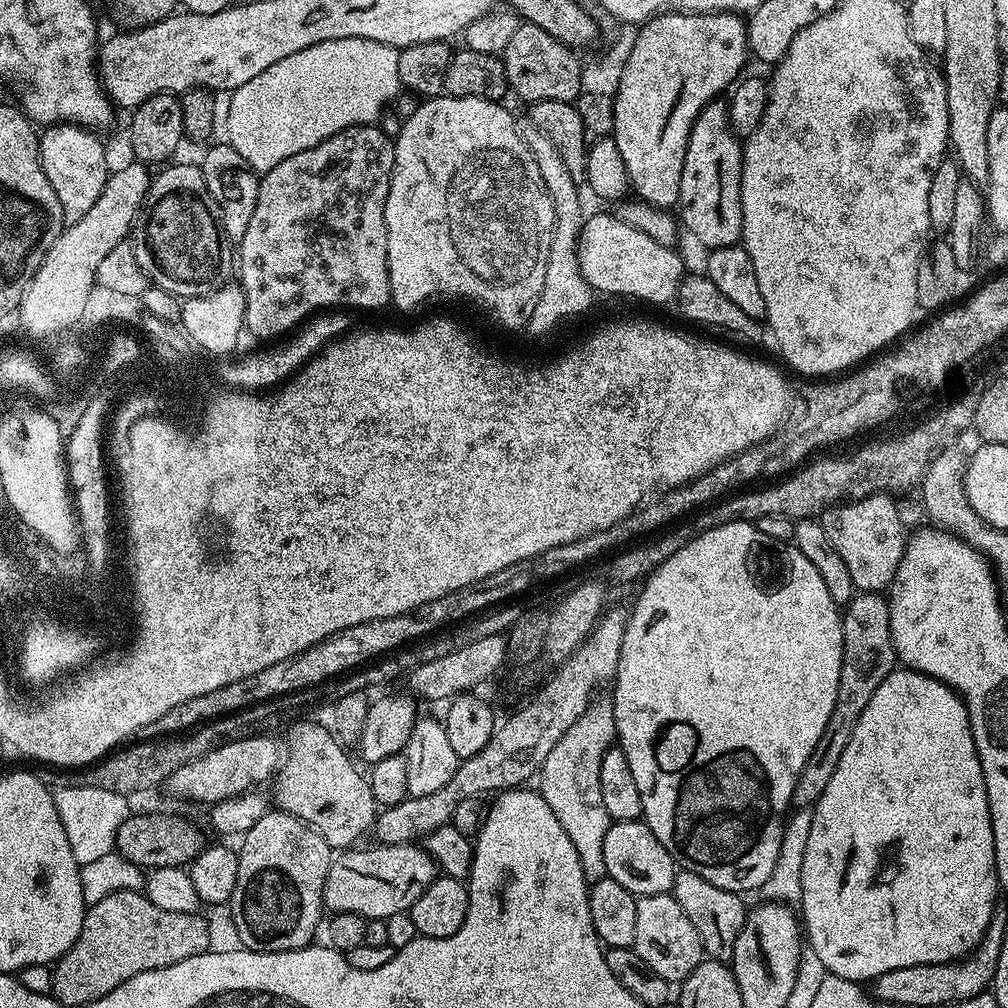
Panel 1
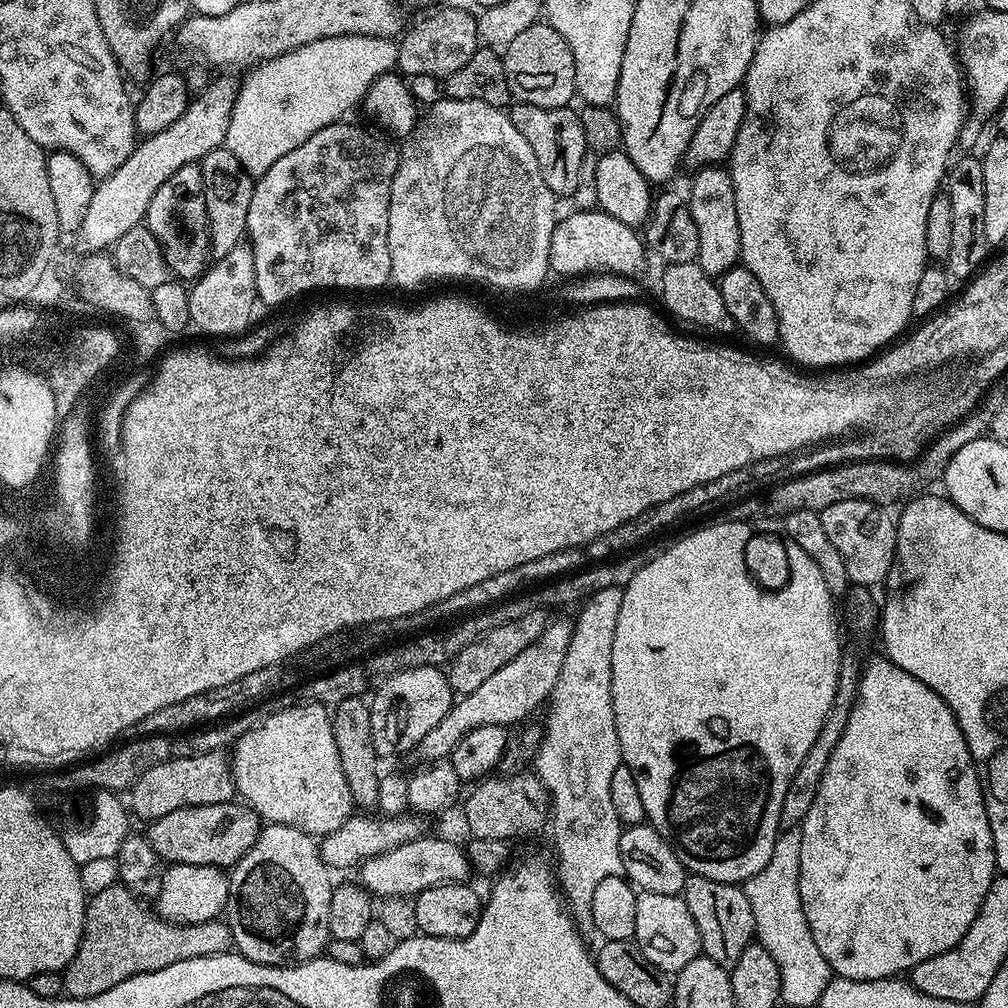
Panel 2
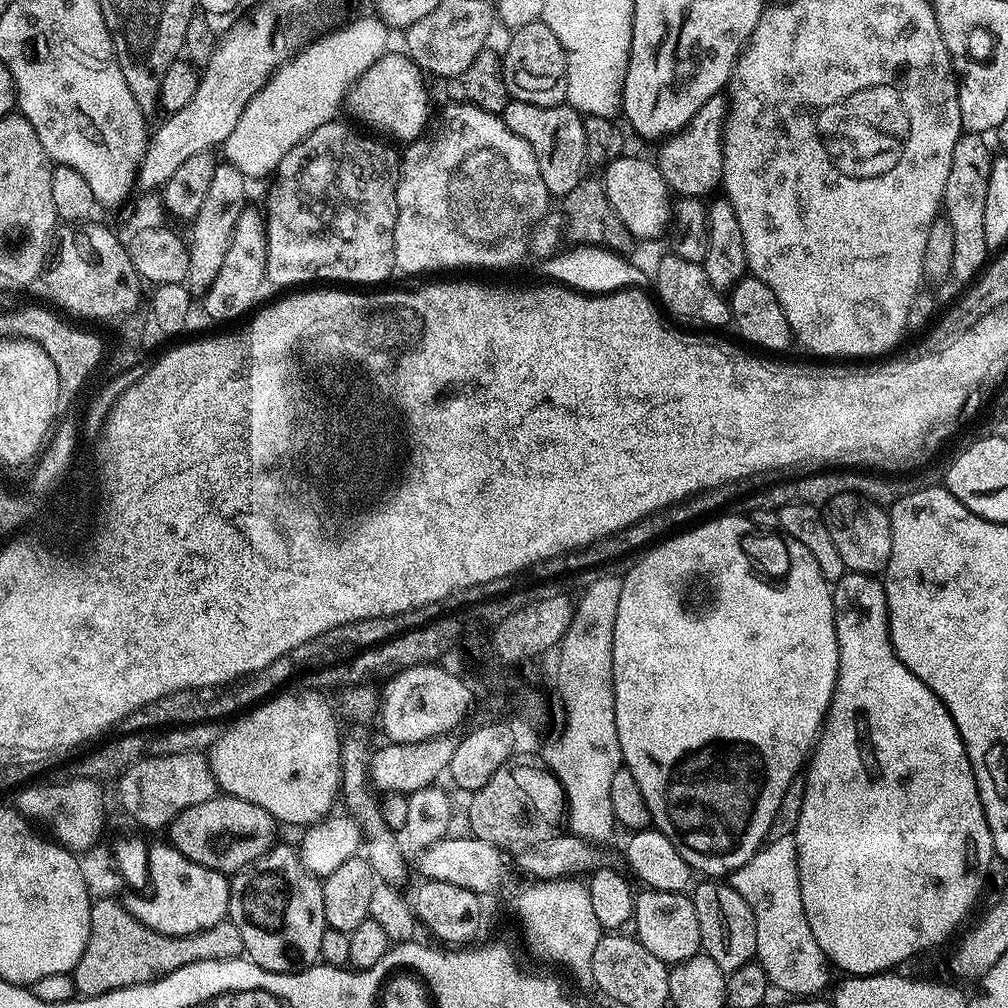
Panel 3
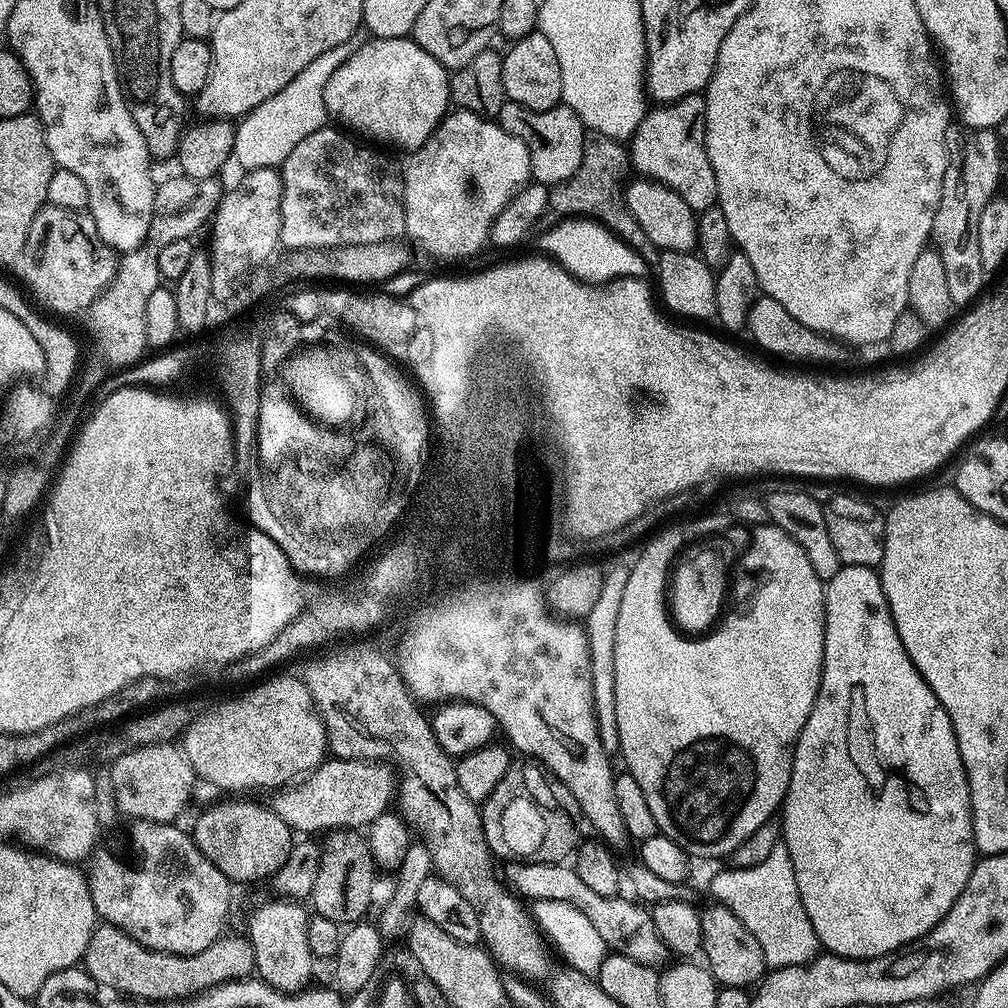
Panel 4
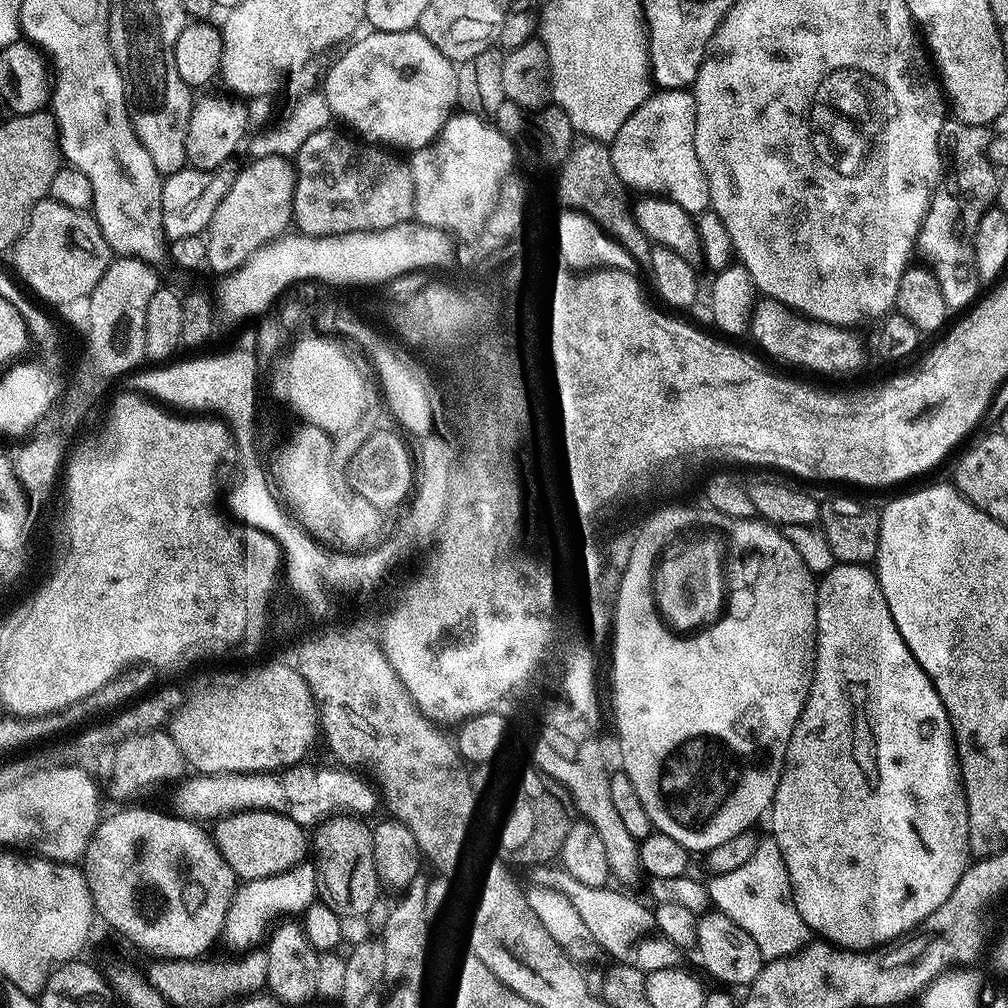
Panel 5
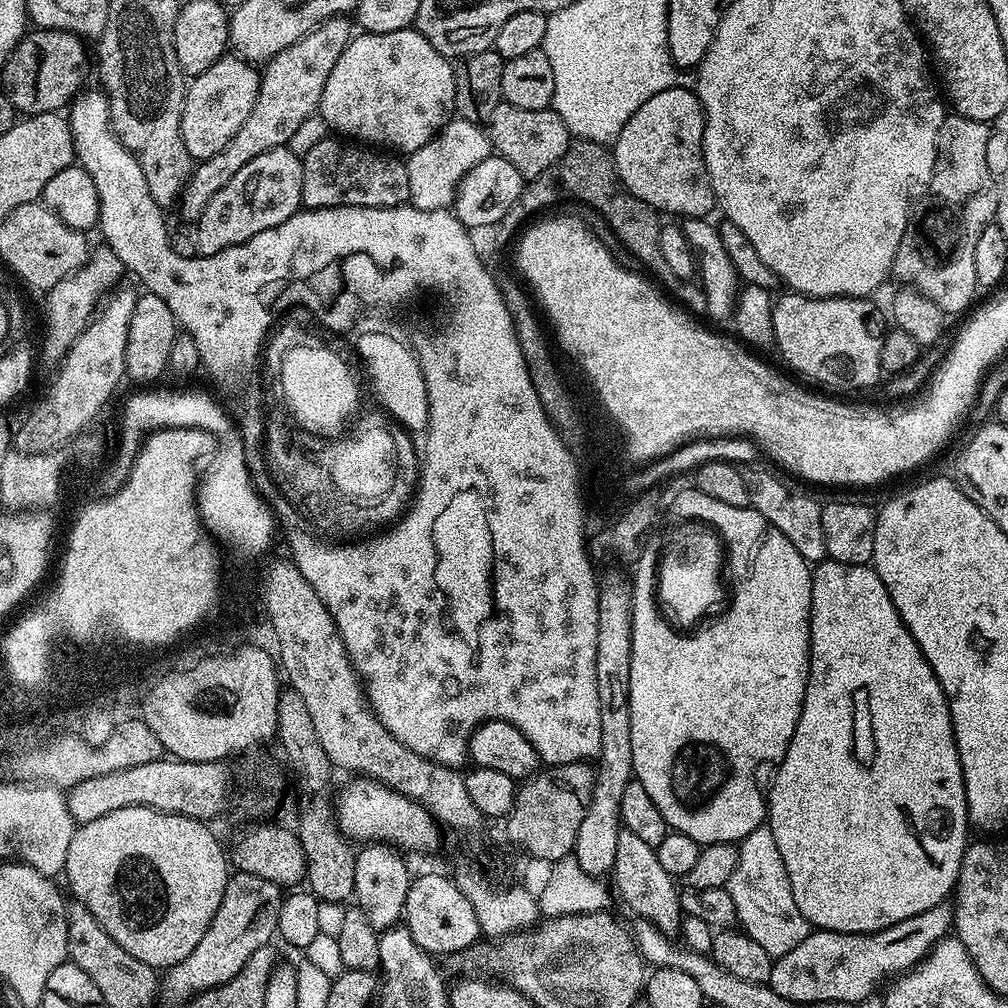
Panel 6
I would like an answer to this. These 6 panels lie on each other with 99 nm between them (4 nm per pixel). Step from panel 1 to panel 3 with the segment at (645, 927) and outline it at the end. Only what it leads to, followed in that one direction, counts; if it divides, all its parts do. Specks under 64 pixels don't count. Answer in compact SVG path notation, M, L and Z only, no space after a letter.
M640 890L635 893L632 920L636 929L636 939L654 954L663 964L669 966L689 960L701 951L698 914L692 905L691 895L682 892L663 892L662 890Z

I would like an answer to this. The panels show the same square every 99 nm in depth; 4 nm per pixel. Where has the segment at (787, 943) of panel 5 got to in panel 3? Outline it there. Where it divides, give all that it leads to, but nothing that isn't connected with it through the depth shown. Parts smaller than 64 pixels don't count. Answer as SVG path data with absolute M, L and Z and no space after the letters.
M787 836L765 843L750 862L730 873L730 883L754 914L755 959L769 985L789 992L792 998L812 998L823 993L820 991L828 984L830 965L822 946L814 939L810 922L806 922L806 910L802 910L795 839Z

